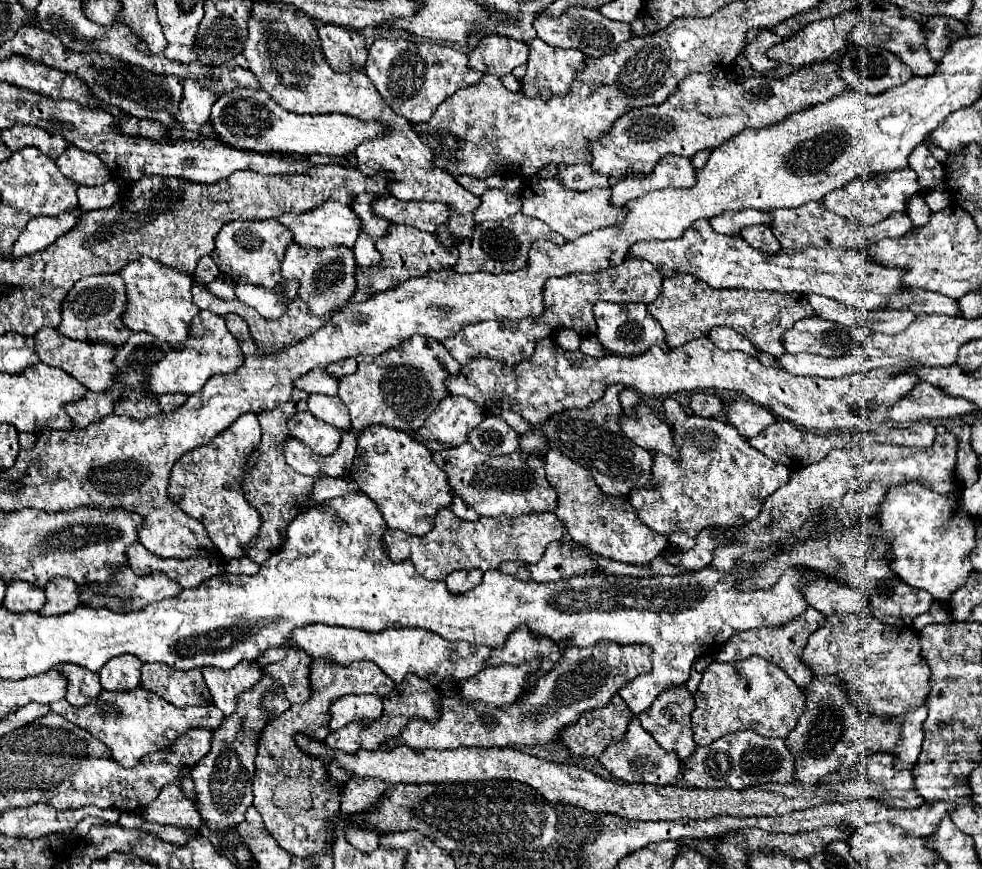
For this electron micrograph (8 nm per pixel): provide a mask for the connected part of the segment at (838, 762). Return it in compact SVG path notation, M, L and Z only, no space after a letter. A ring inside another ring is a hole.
M815 676L811 682L811 688L805 692L807 696L807 708L797 720L797 728L789 732L785 738L787 748L791 750L795 758L795 780L797 782L809 782L817 784L823 776L837 772L841 768L855 768L857 764L865 764L865 760L871 754L887 752L891 754L895 770L907 770L913 768L923 742L923 722L927 718L927 708L911 708L907 716L901 716L899 720L875 720L871 714L857 712L855 704L849 704L845 688L839 684L839 678L831 676ZM867 720L875 720L877 724L865 724Z

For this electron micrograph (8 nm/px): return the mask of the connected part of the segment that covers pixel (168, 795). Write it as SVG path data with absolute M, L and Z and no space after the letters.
M179 782L161 788L157 800L145 808L143 818L147 822L157 824L179 824L179 828L195 828L195 830L201 828L199 814L195 812L193 802L183 794Z

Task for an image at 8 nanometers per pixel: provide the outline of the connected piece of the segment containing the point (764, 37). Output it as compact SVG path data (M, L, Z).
M763 30L755 40L751 40L751 42L745 46L743 52L745 52L745 56L747 56L747 60L751 62L751 66L753 66L755 72L767 74L769 70L775 70L775 68L777 68L777 64L775 64L773 60L769 60L765 52L767 52L771 46L779 44L779 42L781 42L781 38L779 38L777 34L769 32L769 30Z

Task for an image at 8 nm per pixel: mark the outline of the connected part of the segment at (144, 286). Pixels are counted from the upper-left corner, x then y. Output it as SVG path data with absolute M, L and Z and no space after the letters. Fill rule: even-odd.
M139 258L119 270L119 276L127 282L129 306L123 322L133 332L149 332L165 342L183 342L189 336L191 320L201 312L193 304L193 278L189 274L171 270L151 258Z

